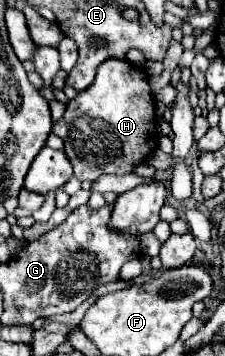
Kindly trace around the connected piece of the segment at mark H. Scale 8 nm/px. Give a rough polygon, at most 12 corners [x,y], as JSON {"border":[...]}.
{"border":[[101,63],[67,103],[79,181],[131,173],[159,139],[147,75]]}

